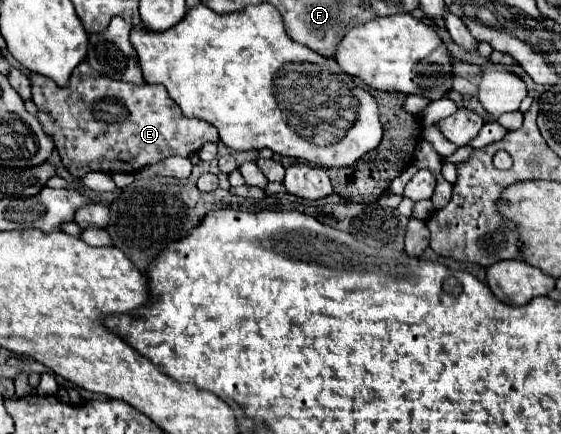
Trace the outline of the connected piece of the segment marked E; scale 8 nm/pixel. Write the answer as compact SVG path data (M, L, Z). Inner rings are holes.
M81 62L67 88L59 88L41 74L31 74L33 102L39 108L39 122L53 138L63 164L75 178L87 172L139 172L169 156L189 156L205 142L219 142L217 128L199 118L183 116L161 84L127 84L97 76L95 70Z

